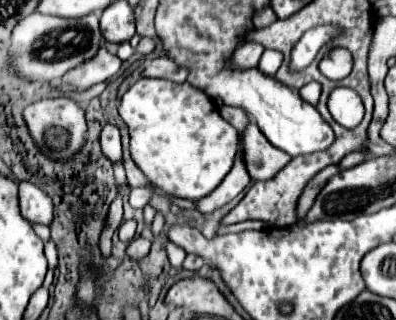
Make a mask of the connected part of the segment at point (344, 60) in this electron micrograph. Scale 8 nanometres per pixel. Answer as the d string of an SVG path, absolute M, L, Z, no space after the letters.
M341 46L331 48L319 62L321 74L329 80L343 80L345 76L349 76L351 68L353 68L351 54L349 54L349 50L345 50Z

